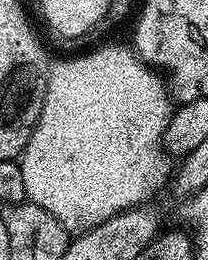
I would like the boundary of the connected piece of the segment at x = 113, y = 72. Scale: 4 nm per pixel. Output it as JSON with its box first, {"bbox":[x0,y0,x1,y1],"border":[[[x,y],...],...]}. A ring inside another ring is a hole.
{"bbox":[19,47,175,233],"border":[[[101,47],[98,51],[89,51],[86,55],[75,56],[74,59],[61,59],[50,66],[45,85],[45,104],[37,127],[33,130],[31,141],[25,147],[25,152],[21,154],[19,160],[23,169],[23,181],[27,184],[26,200],[39,205],[47,213],[51,213],[51,217],[55,217],[55,221],[62,223],[66,231],[70,233],[89,231],[92,227],[98,227],[103,221],[110,219],[112,215],[118,215],[120,211],[129,211],[133,207],[148,204],[152,200],[149,198],[164,183],[166,186],[170,182],[175,171],[174,164],[169,164],[171,159],[163,146],[165,130],[175,110],[166,80],[149,64],[144,63],[136,50],[126,47]]]}

